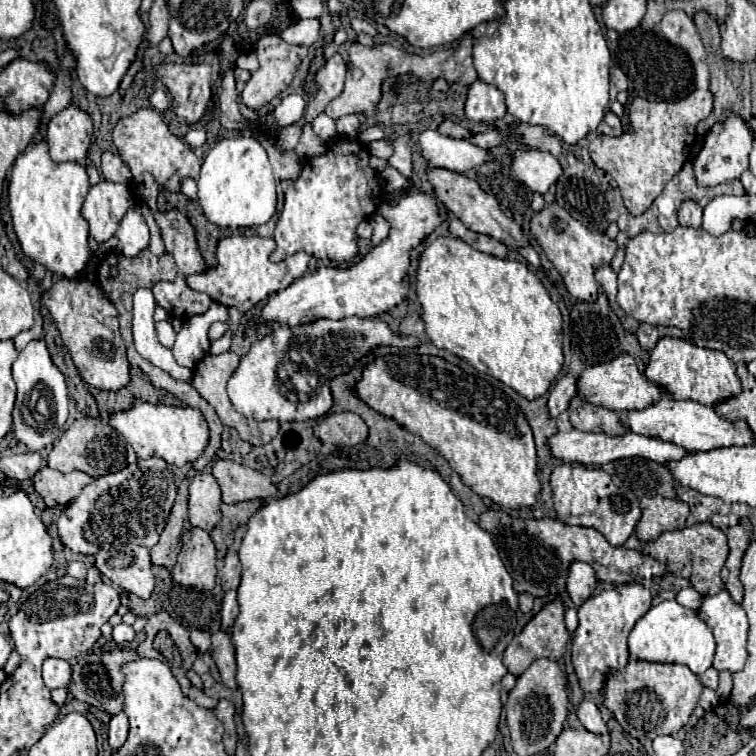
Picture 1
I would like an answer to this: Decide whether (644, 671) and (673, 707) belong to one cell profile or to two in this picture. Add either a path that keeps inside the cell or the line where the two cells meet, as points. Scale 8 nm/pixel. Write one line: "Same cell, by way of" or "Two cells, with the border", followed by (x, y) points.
Same cell, by way of (669, 700)

